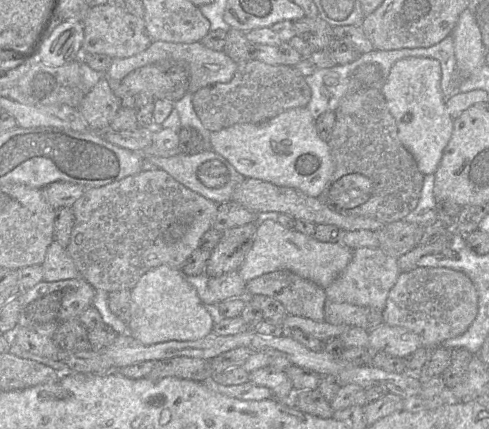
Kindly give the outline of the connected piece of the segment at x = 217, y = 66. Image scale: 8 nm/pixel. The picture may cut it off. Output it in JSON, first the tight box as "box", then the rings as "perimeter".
{"box":[107,41,238,93],"perimeter":[[[153,41],[146,50],[134,56],[128,58],[114,58],[107,71],[107,77],[113,84],[117,84],[132,71],[163,59],[184,61],[189,65],[190,84],[188,91],[191,93],[195,93],[199,89],[211,84],[230,82],[238,68],[238,63],[233,61],[224,51],[209,49],[200,41],[193,43]]]}

